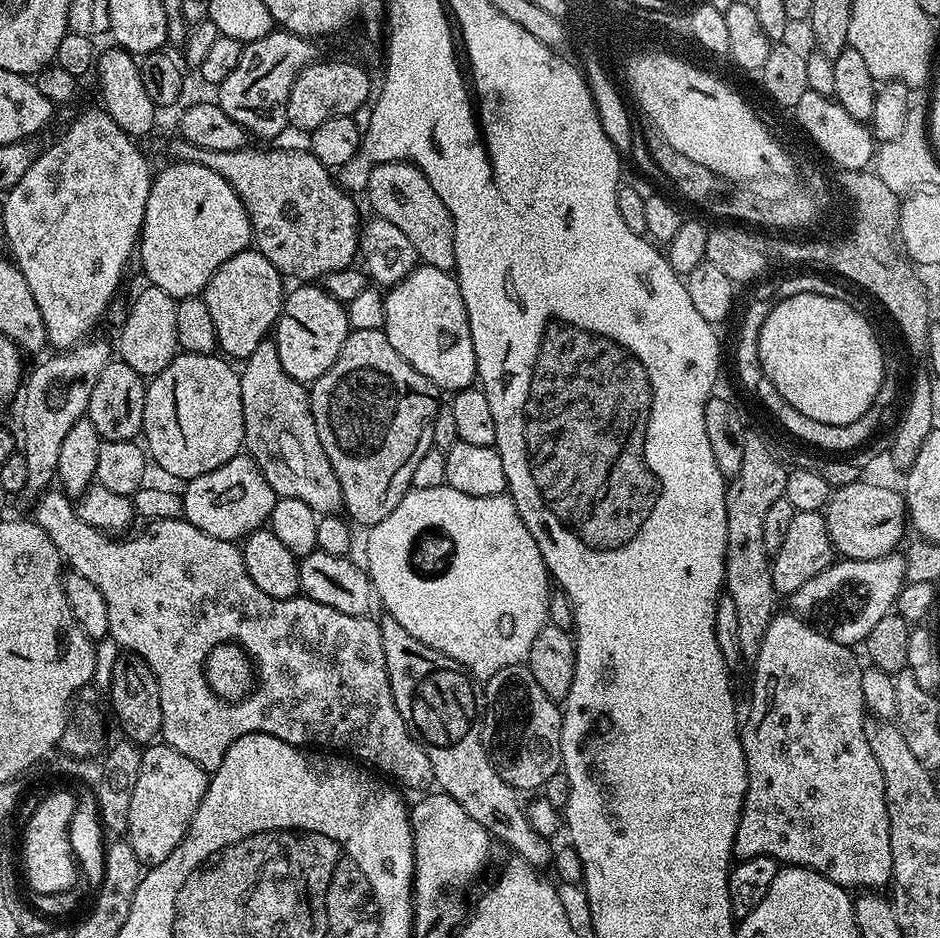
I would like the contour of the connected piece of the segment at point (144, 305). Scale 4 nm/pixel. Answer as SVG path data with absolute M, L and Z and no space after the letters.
M144 286L133 298L132 305L124 316L124 325L120 328L118 356L139 376L151 378L158 375L162 370L166 370L166 366L170 366L172 359L178 355L177 303L173 296L166 294L166 290L151 286Z

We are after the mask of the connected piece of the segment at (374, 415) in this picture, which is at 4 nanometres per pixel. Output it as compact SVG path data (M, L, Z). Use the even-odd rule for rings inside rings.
M352 330L334 366L330 366L330 370L326 370L326 374L319 376L311 385L310 395L318 438L342 486L343 511L357 525L371 526L382 522L382 518L386 518L386 514L390 514L390 510L394 510L410 491L414 470L422 454L433 447L435 416L440 400L438 398L442 396L441 389L418 374L418 370L414 370L414 366L410 366L410 362L406 362L406 358L402 358L394 346L390 346L384 331Z

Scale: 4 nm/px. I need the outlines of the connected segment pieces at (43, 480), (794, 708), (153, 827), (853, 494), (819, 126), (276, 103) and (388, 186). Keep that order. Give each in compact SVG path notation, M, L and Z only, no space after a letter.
M89 338L76 344L73 348L66 348L57 351L56 356L49 360L44 360L36 369L27 373L22 384L22 397L24 401L20 404L20 428L24 431L24 447L22 453L26 460L27 467L27 491L32 494L39 494L53 483L57 475L58 454L61 453L62 442L65 441L66 434L69 433L74 424L86 416L88 403L90 402L90 390L94 390L94 382L98 382L98 374L114 356L114 348L104 340Z
M796 614L788 616L773 615L770 626L762 638L762 646L754 657L756 673L752 676L752 705L748 708L748 717L743 717L740 741L744 747L746 770L748 771L748 789L744 795L744 805L740 811L740 821L736 831L735 855L740 858L750 856L773 856L777 862L787 862L798 868L812 868L825 876L830 882L845 890L880 890L892 879L892 855L890 854L890 818L886 810L886 794L882 770L874 750L870 750L868 736L864 733L866 709L862 698L861 665L856 665L852 657L853 649L846 644L834 642L827 631L819 632L807 624L807 619Z
M153 742L141 751L138 783L134 785L134 798L130 798L130 822L126 833L128 844L134 854L138 854L141 865L161 864L166 862L166 858L170 858L170 854L174 854L206 794L209 779L209 773L202 766L198 766L198 762L190 762L186 754L178 754L178 750L168 744Z
M861 478L852 485L835 489L822 512L832 547L846 560L873 560L897 551L906 528L906 505L899 491L884 484L867 484Z
M809 91L798 98L794 109L800 128L812 139L811 143L820 150L829 165L837 164L840 170L867 169L874 160L874 137L872 129L863 120L850 118L846 110L831 96Z
M274 30L266 38L243 45L238 66L218 85L222 111L253 137L276 136L283 128L287 129L286 102L290 98L290 86L294 86L294 78L300 71L317 59L318 53L312 44L315 43L309 37Z
M398 160L388 164L372 164L372 173L368 176L368 204L375 215L386 222L394 222L406 238L410 238L417 257L423 263L434 266L443 272L452 272L456 266L454 258L454 222L450 218L450 210L434 194L434 186L418 170L416 165Z

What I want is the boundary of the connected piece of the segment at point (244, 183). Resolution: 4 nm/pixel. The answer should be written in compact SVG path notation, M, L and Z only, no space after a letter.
M178 134L173 135L173 140L168 144L168 160L178 164L201 164L210 170L214 170L218 174L222 174L222 178L226 178L226 182L230 182L230 186L238 194L238 198L242 202L242 206L246 210L246 214L250 218L250 226L252 227L252 238L254 241L255 251L261 252L266 258L270 258L270 262L285 277L293 276L296 282L316 282L323 278L326 274L330 274L334 270L342 270L349 267L357 259L358 249L360 246L360 229L362 227L362 215L356 209L356 204L336 185L333 173L322 162L318 162L318 158L312 156L311 151L303 150L299 152L296 148L252 148L253 146L245 146L238 150L206 150L199 148L193 144L188 144L186 138L182 138Z

